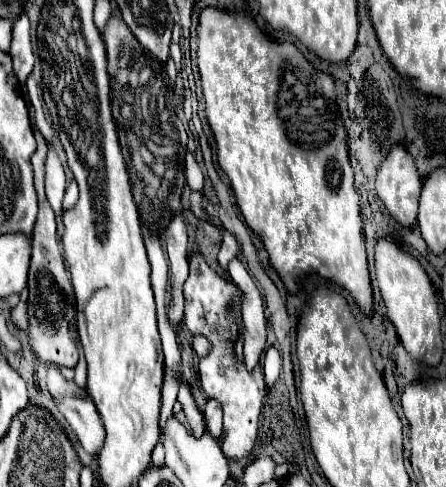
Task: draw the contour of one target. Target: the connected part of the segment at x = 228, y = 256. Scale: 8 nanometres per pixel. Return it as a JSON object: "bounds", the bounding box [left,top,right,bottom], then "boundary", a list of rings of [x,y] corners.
{"bounds":[218,232,238,266],"boundary":[[[226,232],[224,242],[222,242],[222,248],[220,248],[220,254],[218,254],[218,262],[220,262],[220,266],[228,266],[228,262],[230,262],[232,258],[236,258],[236,254],[238,254],[236,238],[234,238],[230,232]]]}

